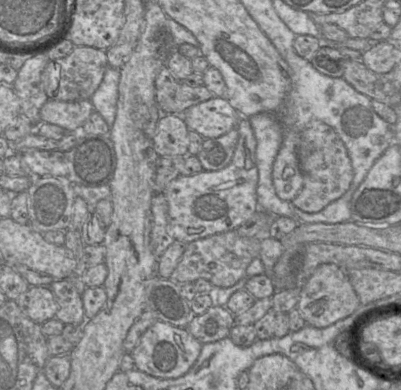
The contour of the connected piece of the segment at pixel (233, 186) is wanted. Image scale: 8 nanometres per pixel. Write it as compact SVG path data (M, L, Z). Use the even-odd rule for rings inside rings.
M242 117L236 126L238 142L231 162L219 171L201 171L192 176L178 176L162 192L168 203L167 233L174 239L190 243L192 241L237 229L258 211L257 184L258 169L256 165L256 138L249 118Z

